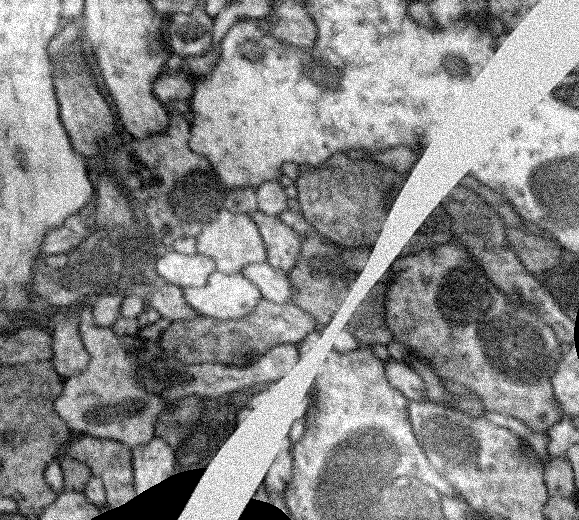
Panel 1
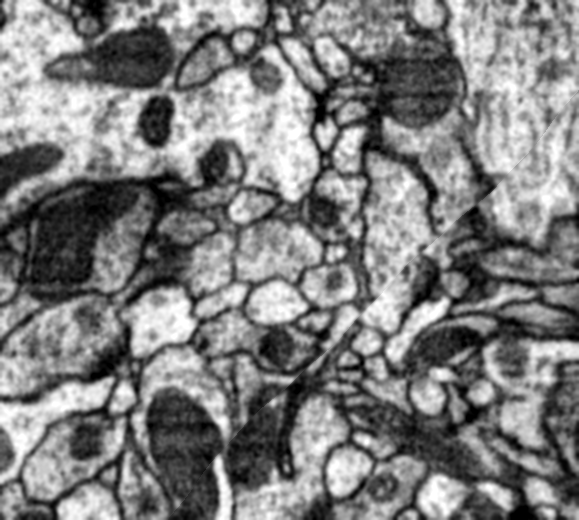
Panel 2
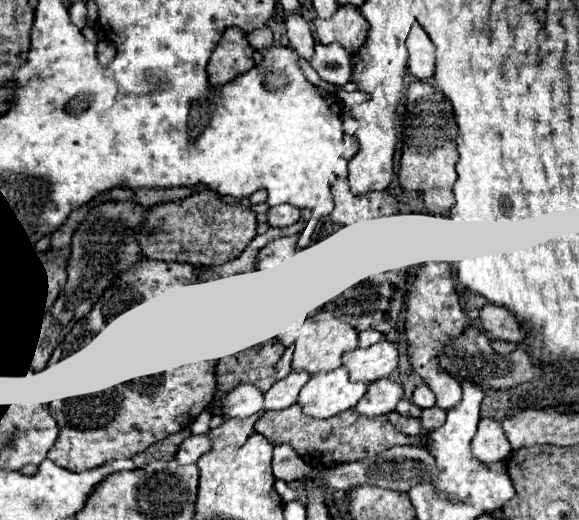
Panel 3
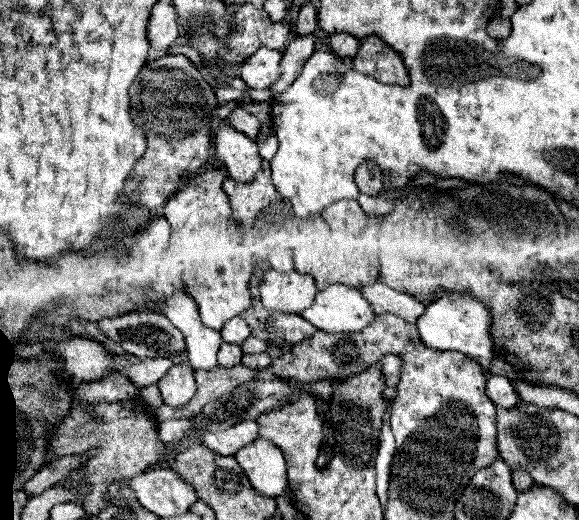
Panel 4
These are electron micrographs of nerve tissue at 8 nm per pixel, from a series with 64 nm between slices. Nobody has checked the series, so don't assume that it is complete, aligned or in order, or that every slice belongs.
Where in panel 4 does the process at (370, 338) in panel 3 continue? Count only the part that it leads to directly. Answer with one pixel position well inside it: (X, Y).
(281, 260)

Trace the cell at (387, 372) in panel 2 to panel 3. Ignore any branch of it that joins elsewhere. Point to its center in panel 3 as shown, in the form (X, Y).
(432, 417)

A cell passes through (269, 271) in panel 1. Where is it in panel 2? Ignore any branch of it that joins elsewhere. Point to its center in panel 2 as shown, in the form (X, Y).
(210, 306)

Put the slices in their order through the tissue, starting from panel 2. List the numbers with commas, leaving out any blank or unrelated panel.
2, 4, 3, 1

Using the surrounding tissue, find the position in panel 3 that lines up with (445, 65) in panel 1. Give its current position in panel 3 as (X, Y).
(83, 110)

